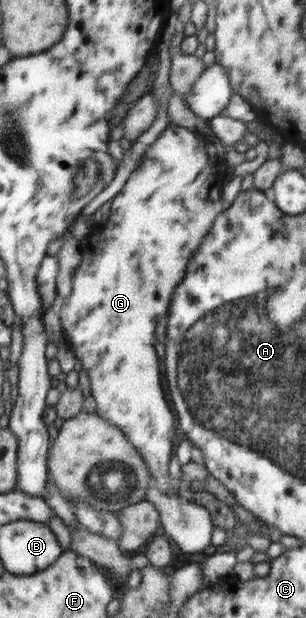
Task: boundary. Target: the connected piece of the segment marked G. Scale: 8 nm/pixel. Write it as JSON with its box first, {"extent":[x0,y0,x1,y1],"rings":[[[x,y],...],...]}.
{"extent":[60,123,227,500],"rings":[[[169,123],[161,133],[157,136],[156,140],[149,144],[147,149],[141,155],[142,161],[137,163],[129,174],[126,182],[121,187],[121,190],[112,198],[109,212],[106,218],[102,218],[104,221],[103,229],[93,229],[87,237],[82,240],[80,244],[81,261],[73,274],[71,282],[71,297],[63,303],[61,307],[60,319],[62,330],[65,331],[67,337],[69,337],[69,350],[73,353],[74,359],[79,361],[81,369],[84,369],[85,375],[89,380],[89,391],[95,402],[95,411],[99,417],[104,418],[111,425],[122,430],[122,433],[126,436],[127,441],[130,441],[134,446],[136,453],[140,455],[142,461],[145,462],[146,469],[150,472],[151,481],[154,488],[159,489],[165,496],[169,496],[171,500],[177,497],[172,493],[170,485],[170,476],[167,473],[167,461],[171,457],[171,437],[175,435],[175,419],[165,403],[165,397],[163,397],[163,391],[161,391],[161,377],[159,377],[159,363],[157,363],[157,357],[155,357],[155,351],[153,351],[153,323],[155,321],[165,318],[165,311],[171,305],[171,292],[177,284],[181,283],[183,273],[185,273],[185,266],[187,266],[187,260],[189,260],[199,246],[199,242],[203,240],[205,232],[211,226],[213,219],[217,217],[218,213],[223,212],[227,205],[223,203],[223,197],[218,195],[219,188],[217,186],[215,177],[212,176],[211,161],[209,161],[209,153],[207,153],[207,142],[211,140],[211,136],[207,136],[207,132],[204,128],[200,128],[197,131],[189,131],[187,128],[176,126],[173,123]]]}

